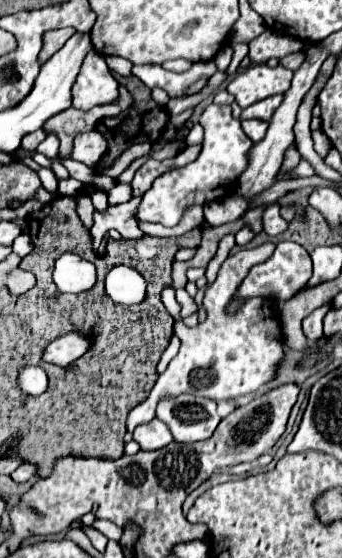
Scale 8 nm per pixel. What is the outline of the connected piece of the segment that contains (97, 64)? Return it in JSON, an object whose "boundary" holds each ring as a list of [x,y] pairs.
{"boundary":[[[91,50],[73,84],[73,106],[91,110],[95,106],[113,104],[119,98],[119,84],[113,78],[103,54]]]}

